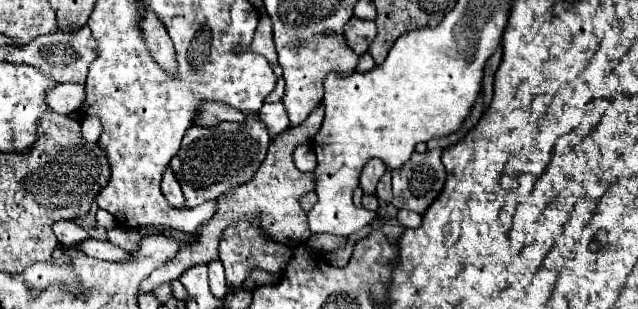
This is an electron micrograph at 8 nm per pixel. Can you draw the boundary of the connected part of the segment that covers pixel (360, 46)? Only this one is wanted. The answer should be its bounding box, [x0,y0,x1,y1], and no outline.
[345,17,377,55]

